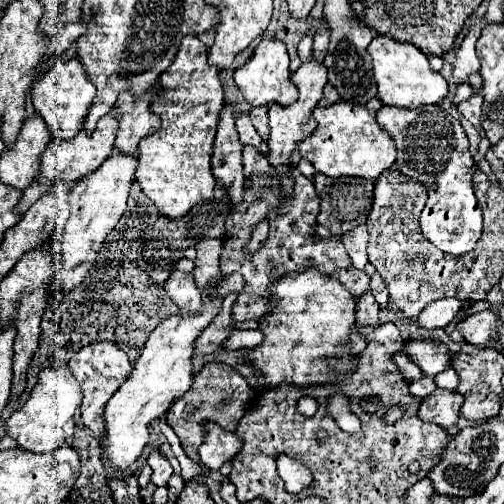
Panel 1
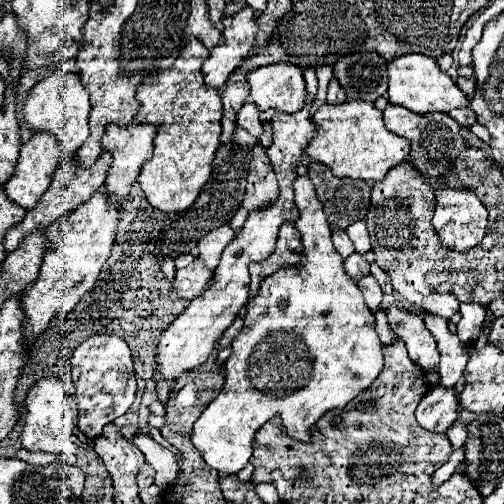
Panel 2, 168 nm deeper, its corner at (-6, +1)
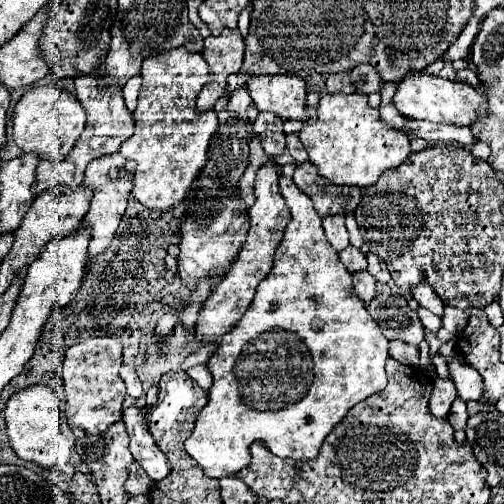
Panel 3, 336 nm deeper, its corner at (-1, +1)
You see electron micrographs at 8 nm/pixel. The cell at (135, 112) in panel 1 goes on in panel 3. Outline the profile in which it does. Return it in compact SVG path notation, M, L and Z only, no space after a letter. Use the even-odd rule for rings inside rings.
M110 154L110 156L104 156L104 158L92 160L88 164L88 168L86 168L84 184L88 188L92 188L92 192L94 192L92 202L90 202L90 210L82 220L82 226L90 228L90 246L88 246L88 262L90 264L110 246L110 240L114 238L116 228L118 228L118 224L120 224L120 220L122 220L124 212L126 212L126 202L128 202L128 196L132 192L132 176L118 176L116 180L108 178L108 172L116 170L116 168L122 170L124 162L126 160L120 160L120 156Z

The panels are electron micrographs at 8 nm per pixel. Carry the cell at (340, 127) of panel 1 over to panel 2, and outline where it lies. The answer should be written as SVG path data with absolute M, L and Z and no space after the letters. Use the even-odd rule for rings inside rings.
M351 100L351 102L343 102L343 104L323 104L315 114L313 114L315 124L319 124L319 134L309 142L307 146L307 154L313 162L323 162L331 168L331 172L339 178L357 178L357 180L373 180L379 182L383 180L383 176L395 166L405 162L407 154L409 154L409 142L393 132L389 132L383 124L383 116L381 110L375 108L373 102L359 102L359 100Z

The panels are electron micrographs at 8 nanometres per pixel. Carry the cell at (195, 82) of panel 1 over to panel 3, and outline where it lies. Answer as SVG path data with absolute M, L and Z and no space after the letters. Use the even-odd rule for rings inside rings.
M174 48L162 56L146 58L140 76L142 88L134 112L136 130L122 144L120 154L138 162L132 182L134 198L146 208L170 210L186 198L196 174L206 164L206 150L218 120L216 112L198 114L196 98L204 84L212 80L212 74L202 54Z

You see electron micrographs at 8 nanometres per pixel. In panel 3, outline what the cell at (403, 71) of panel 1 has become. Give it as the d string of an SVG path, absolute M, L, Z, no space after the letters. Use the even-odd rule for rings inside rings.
M414 72L414 74L406 74L406 78L402 82L398 82L394 106L406 118L456 124L456 126L472 126L478 120L478 116L488 110L488 98L480 90L476 90L464 82L450 82L440 76Z

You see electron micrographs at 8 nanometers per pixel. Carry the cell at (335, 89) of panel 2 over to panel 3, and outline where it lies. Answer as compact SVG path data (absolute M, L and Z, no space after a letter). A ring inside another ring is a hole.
M340 72L340 74L330 74L328 80L326 80L326 90L336 94L336 92L342 92L342 94L350 94L354 92L354 84L348 76L348 72Z

